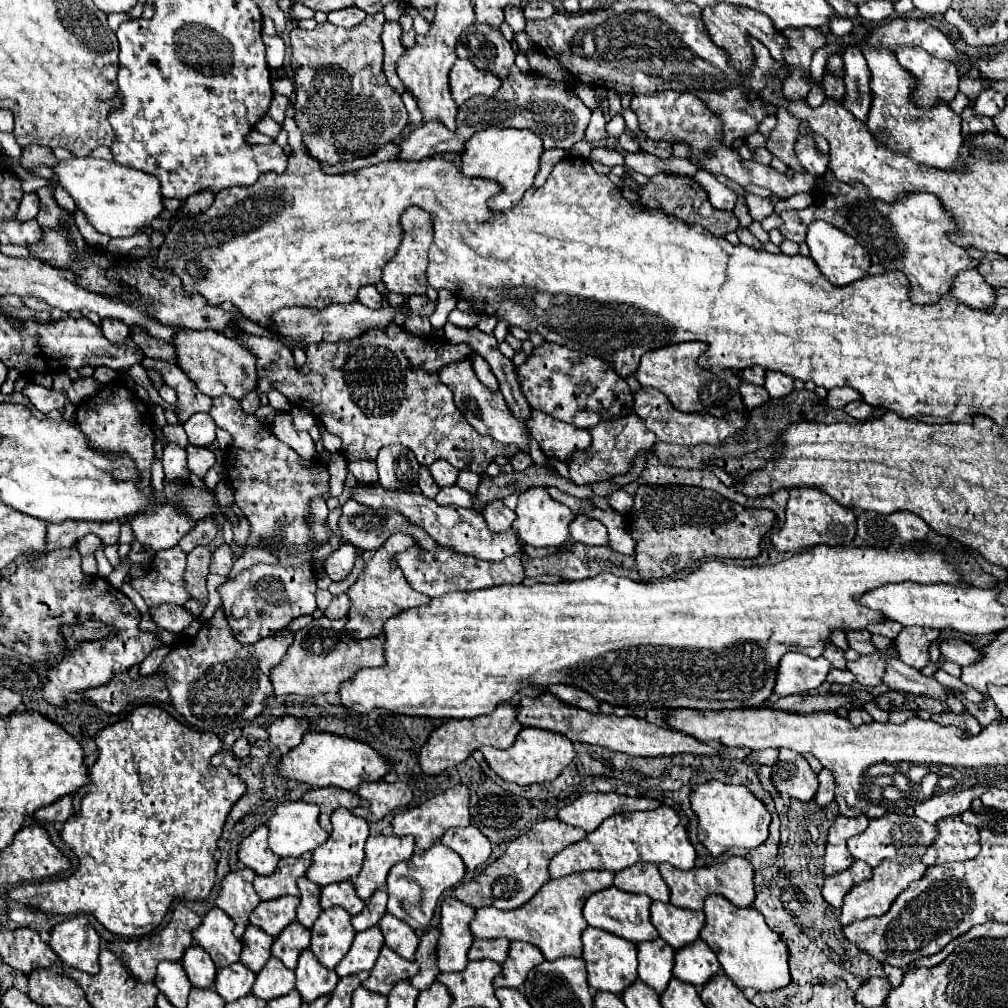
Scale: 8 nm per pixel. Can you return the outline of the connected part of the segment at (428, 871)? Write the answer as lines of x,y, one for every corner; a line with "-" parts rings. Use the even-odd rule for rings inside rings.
434,843
426,851
416,851
406,863
398,863
388,873
388,883
386,883
388,913
406,921
412,929
428,927
440,895
448,887
454,887
456,883
460,883
464,873
466,873
466,867
464,867
460,855
442,843

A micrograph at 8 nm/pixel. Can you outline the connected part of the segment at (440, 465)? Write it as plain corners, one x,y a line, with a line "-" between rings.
438,459
436,463
430,465
430,475
432,475
432,479
434,479
434,483
436,483
438,487
450,487
450,485
454,485
456,479
458,479
458,469
452,467
450,463

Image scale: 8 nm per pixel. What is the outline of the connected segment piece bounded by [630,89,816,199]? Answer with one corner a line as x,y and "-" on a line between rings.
668,89
668,91
648,93
648,95
634,95
630,109
636,113
640,131
648,139
666,141
668,145
678,145
678,143
690,145
690,155
694,155
698,159
698,167
702,167
704,171
714,173
714,175
724,175
730,181
738,183
740,187
746,187
748,183
760,185
760,187
774,191
780,199
788,199
794,193
812,191
812,187
816,185
816,177
810,175
808,171
798,171
792,179
786,179
784,175
774,171
770,165
742,161
738,157
736,149
726,147
722,143
722,139
724,139
722,119
716,113
712,113
710,107
702,99
698,99
694,93

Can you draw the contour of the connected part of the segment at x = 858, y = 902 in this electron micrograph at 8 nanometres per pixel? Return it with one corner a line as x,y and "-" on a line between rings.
882,861
878,867
874,867
874,875
872,879
866,879
858,885
854,885
854,889
844,897
842,903
842,915
840,915
840,923
842,925
850,925
854,921
862,921
868,917
880,917
884,915
890,905
894,903
894,899
908,889
908,885
912,881
922,879
922,875
926,873
926,865
924,863
912,863
912,865
896,865
896,863
886,863

